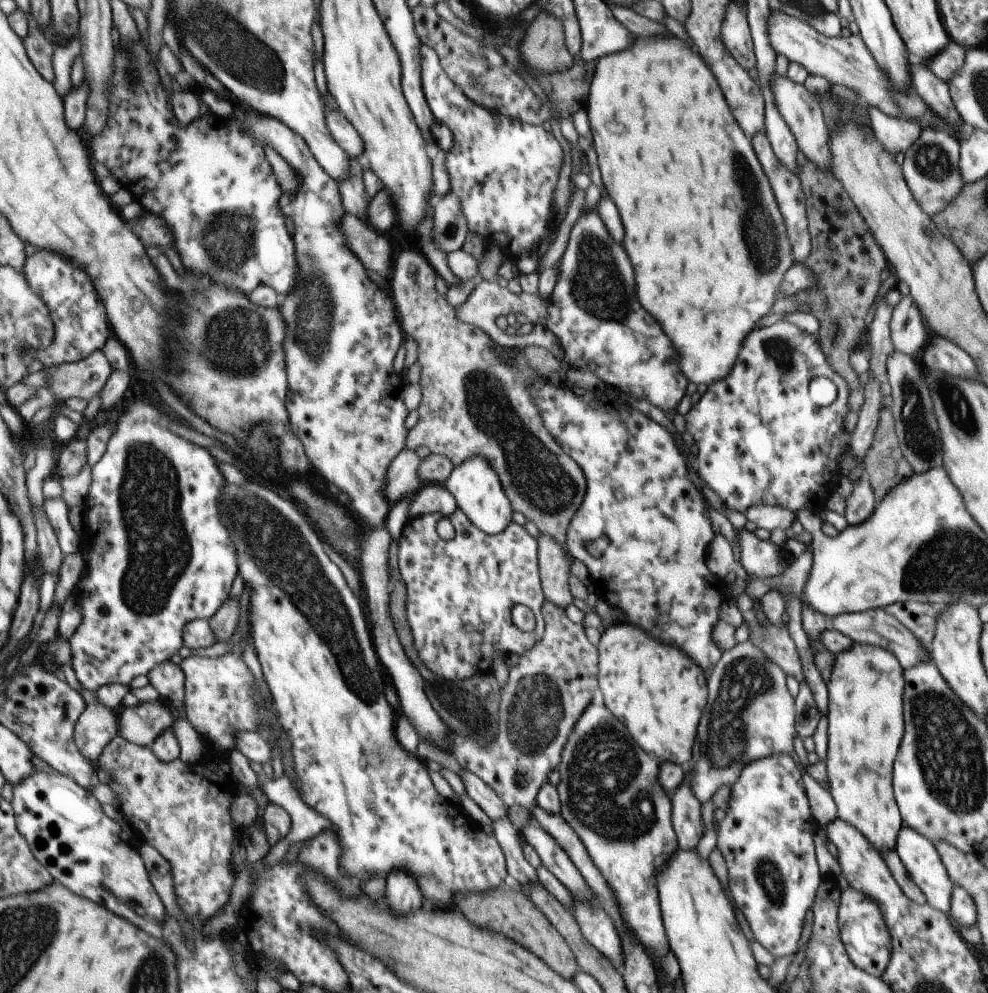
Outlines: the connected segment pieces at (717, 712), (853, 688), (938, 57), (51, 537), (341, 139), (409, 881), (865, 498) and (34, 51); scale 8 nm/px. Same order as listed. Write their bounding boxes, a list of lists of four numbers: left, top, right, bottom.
[[691,640,795,803],[827,643,905,856],[920,39,966,83],[33,506,64,572],[324,107,365,160],[386,870,422,914],[844,476,877,525],[23,10,55,82]]

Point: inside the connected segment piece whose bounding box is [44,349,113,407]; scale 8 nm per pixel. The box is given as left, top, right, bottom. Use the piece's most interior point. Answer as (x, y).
(85, 378)

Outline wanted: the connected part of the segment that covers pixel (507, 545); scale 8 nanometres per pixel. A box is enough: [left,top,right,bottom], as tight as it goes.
[398,507,546,680]

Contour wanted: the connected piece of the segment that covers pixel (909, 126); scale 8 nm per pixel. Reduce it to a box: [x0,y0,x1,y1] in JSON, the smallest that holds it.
[867,105,923,156]

